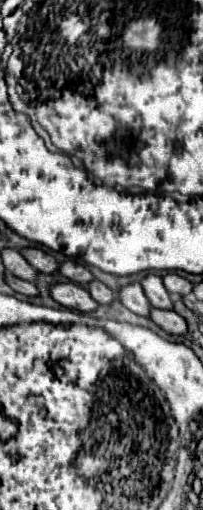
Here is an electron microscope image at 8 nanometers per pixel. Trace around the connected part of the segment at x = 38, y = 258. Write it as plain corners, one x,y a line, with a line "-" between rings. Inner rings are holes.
28,248
22,252
24,252
24,258
28,258
30,264
36,266
40,272
44,272
44,274
58,274
60,272
60,262
54,256
46,254
42,250
36,250
36,248

